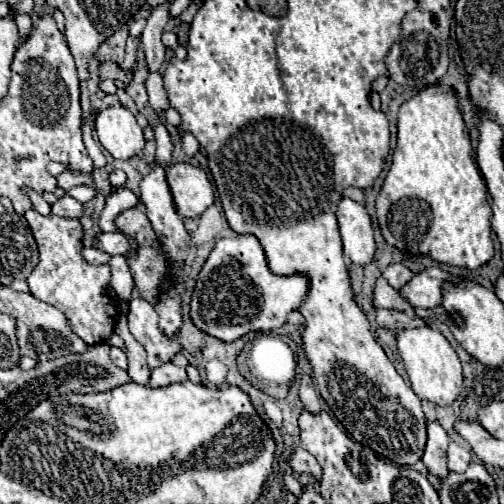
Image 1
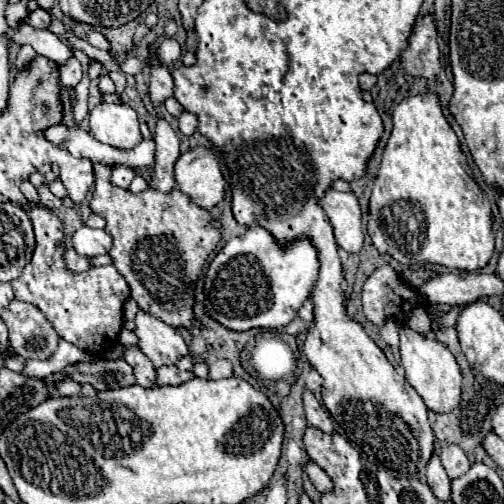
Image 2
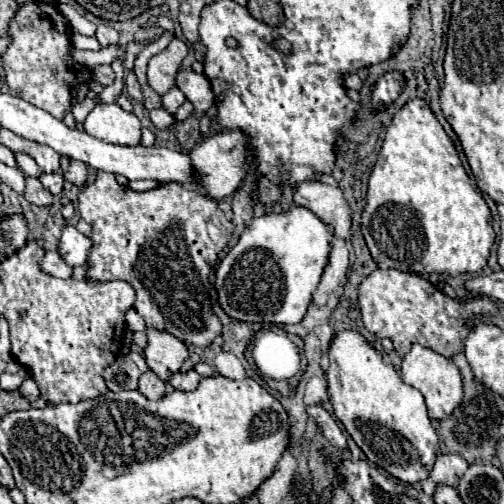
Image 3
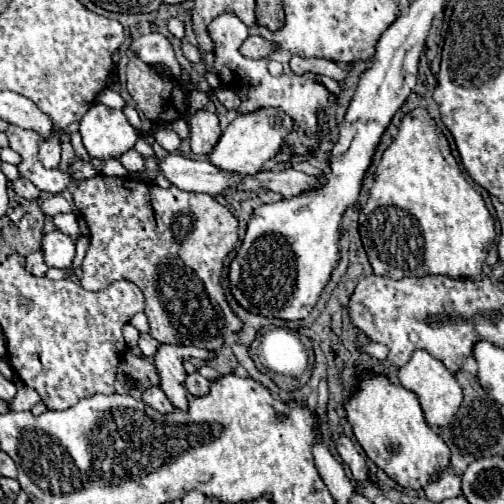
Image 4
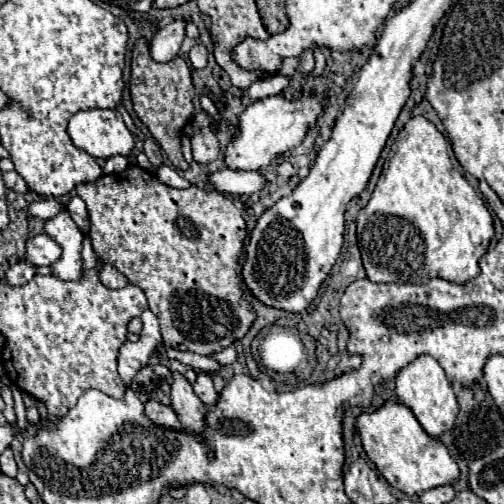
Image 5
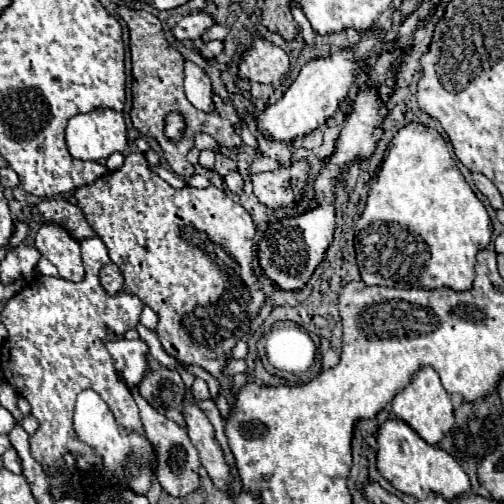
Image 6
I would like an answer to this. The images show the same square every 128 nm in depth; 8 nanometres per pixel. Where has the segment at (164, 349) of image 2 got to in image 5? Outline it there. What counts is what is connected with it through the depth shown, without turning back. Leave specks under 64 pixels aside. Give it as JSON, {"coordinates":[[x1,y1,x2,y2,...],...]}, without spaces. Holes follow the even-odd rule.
{"coordinates":[[228,346,228,348,220,350,220,352,214,352,212,358,214,358,220,366,228,366,228,364,232,364,232,362,236,360,236,350,234,350,232,346],[172,372,170,406,178,414,184,428,188,428,190,432,196,432,196,434,200,434,204,430,206,406,202,404,202,400,196,394,192,394,192,384,180,372]]}

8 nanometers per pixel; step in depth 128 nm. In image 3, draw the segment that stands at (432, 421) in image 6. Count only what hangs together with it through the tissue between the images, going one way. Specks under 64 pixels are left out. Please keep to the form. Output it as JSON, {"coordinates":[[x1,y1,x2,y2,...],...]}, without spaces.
{"coordinates":[[412,344,408,354,402,358,402,370,400,376,406,384,418,388,426,400,428,406,428,416,434,420,444,420,452,414,452,410,460,404,462,400,462,378,460,370,454,366,454,362,426,346]]}

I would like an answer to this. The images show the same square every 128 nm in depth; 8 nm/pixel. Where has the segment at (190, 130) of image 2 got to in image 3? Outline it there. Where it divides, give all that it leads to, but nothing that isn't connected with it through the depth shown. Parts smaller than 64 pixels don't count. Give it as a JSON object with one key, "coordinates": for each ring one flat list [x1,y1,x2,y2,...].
{"coordinates":[[180,72,180,86,178,86,184,96,194,104,194,118,202,118,210,106,214,104,214,94,210,88,210,82,204,74,196,74,196,72]]}

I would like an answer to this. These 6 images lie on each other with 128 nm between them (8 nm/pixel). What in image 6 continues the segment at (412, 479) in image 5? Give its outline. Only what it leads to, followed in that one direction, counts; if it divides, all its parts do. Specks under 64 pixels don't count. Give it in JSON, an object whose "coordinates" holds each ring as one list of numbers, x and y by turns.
{"coordinates":[[388,418,376,432,376,466,378,472,398,490,414,498,426,498,430,492,442,494,446,500,452,500,470,490,468,474,462,466,438,446,424,442,404,420]]}

